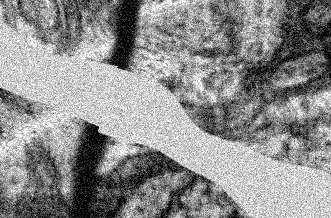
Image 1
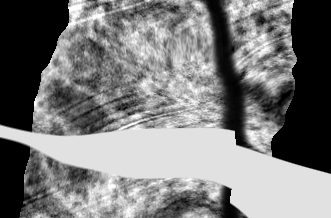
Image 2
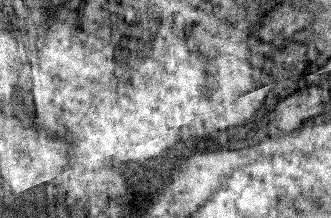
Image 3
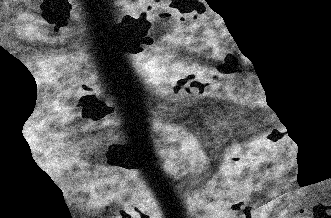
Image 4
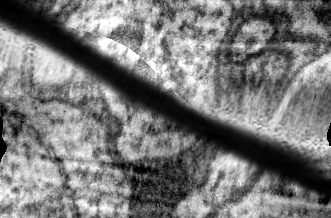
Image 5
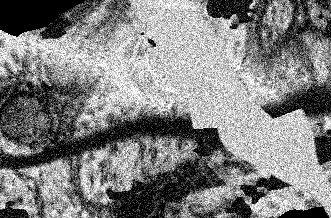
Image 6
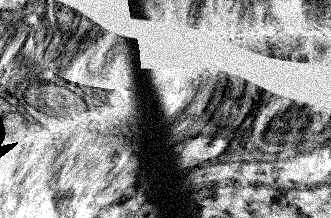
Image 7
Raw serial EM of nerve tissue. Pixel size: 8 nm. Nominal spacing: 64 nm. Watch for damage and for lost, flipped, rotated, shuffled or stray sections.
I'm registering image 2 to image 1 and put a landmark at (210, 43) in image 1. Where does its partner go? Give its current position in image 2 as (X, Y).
(157, 31)

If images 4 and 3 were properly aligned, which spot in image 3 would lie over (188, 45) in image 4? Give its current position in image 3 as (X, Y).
(229, 194)

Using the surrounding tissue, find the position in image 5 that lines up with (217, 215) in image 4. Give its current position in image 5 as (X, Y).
(77, 154)

